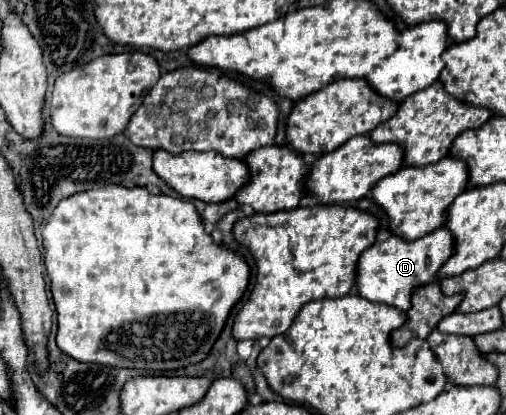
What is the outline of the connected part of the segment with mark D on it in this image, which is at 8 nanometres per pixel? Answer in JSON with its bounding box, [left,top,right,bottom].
[358,228,454,310]

